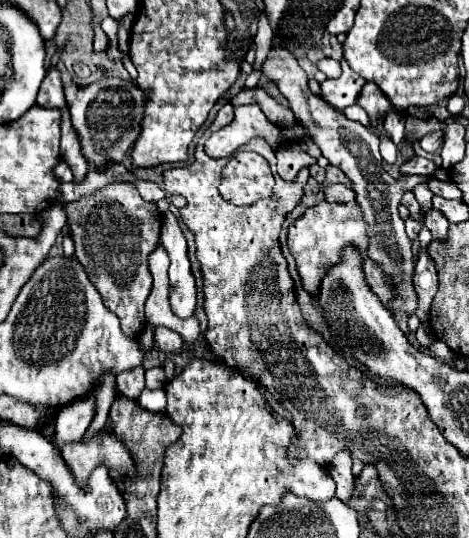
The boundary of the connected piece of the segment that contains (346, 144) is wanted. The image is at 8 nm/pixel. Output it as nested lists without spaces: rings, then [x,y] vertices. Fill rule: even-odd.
[[[274,46],[268,52],[268,58],[262,66],[264,76],[276,84],[276,88],[288,98],[290,108],[298,122],[302,122],[314,144],[322,150],[322,154],[330,160],[332,166],[338,166],[344,170],[344,174],[354,182],[352,190],[356,192],[356,200],[360,202],[364,210],[364,218],[368,222],[368,256],[382,266],[382,270],[396,282],[396,300],[392,302],[392,312],[408,312],[412,314],[416,310],[416,290],[412,284],[414,276],[414,262],[412,262],[412,250],[410,250],[410,238],[404,232],[404,222],[398,216],[398,206],[402,194],[412,191],[416,184],[426,182],[428,176],[424,175],[401,175],[397,179],[392,178],[382,168],[382,158],[378,152],[378,136],[372,134],[368,128],[360,126],[360,122],[352,122],[344,118],[342,112],[334,110],[324,102],[320,96],[314,96],[308,90],[308,78],[306,72],[298,66],[294,54],[288,48]]]

